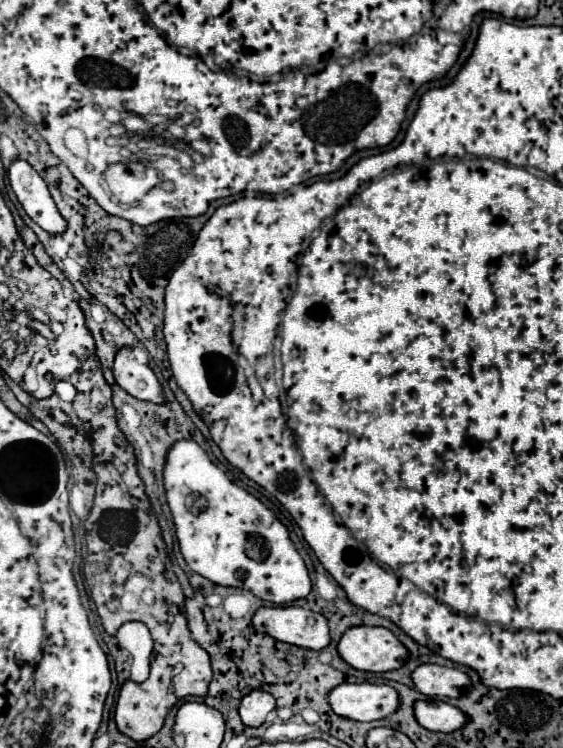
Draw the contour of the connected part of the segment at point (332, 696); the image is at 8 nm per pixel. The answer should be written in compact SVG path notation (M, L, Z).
M339 684L329 692L329 706L347 720L381 720L397 710L399 696L387 684Z

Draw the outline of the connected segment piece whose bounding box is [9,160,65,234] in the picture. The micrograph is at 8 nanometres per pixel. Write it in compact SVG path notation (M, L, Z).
M15 160L9 166L9 182L27 216L33 218L45 232L61 234L65 230L65 220L57 212L47 184L25 160Z

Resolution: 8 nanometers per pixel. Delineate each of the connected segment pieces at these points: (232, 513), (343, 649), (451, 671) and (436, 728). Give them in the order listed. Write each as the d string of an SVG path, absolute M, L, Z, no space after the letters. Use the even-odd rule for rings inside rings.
M177 440L177 444L169 448L163 480L181 554L193 572L213 584L249 590L257 598L273 604L289 604L309 594L309 572L289 540L287 528L263 502L235 486L197 442ZM191 494L203 496L207 502L205 508L197 512L187 508L185 500Z
M353 626L349 628L339 644L339 656L355 670L365 672L387 672L405 664L409 652L387 628Z
M421 664L411 674L415 690L425 696L457 698L469 688L469 678L457 668L445 668L437 664Z
M417 700L413 712L417 722L431 732L453 732L467 722L459 708L441 700Z

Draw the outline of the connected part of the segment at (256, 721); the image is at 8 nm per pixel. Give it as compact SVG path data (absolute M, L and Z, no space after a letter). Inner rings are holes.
M253 690L249 692L243 700L241 700L241 706L239 706L239 714L241 714L241 722L245 726L253 726L253 728L259 728L267 714L275 710L275 700L269 692L265 690Z

